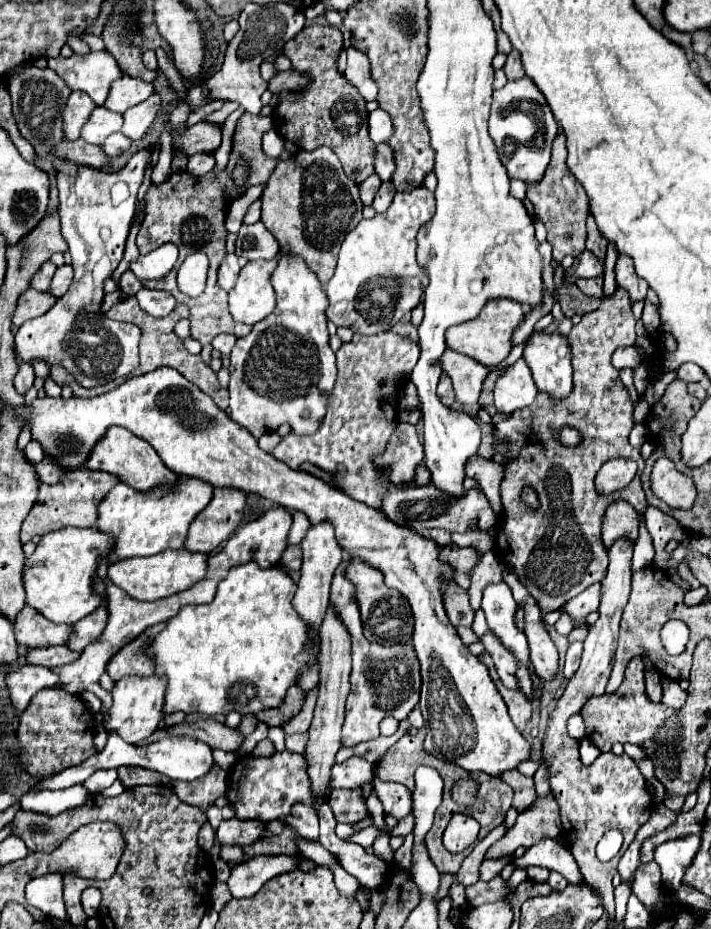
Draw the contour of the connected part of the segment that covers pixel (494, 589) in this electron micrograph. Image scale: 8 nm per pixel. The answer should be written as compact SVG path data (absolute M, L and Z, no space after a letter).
M505 582L499 584L489 584L483 590L483 604L481 610L485 612L487 624L491 628L491 632L495 632L495 636L501 640L501 644L505 648L509 648L515 658L519 660L519 686L523 690L525 696L531 694L531 678L527 672L527 664L529 664L529 648L527 648L527 638L523 632L519 632L515 628L513 616L517 610L517 602L513 600L513 594L509 590L509 586Z

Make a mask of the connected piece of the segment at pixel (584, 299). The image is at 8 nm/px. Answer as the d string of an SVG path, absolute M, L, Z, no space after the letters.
M559 266L555 270L555 286L557 286L557 292L559 292L561 310L563 310L563 314L567 318L573 318L575 314L583 316L587 312L593 312L605 300L605 296L601 296L601 298L589 298L573 282L567 282L563 266Z

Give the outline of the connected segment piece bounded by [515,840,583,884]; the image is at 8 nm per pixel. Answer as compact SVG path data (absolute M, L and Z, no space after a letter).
M541 840L539 844L531 846L521 858L515 858L515 866L525 866L525 862L529 862L529 866L543 866L555 870L563 874L569 884L583 882L583 874L565 842L557 844L553 840Z

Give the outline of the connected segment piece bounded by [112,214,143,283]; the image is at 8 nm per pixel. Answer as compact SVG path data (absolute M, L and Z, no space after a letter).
M143 214L139 216L139 220L135 220L135 222L133 222L133 226L131 226L131 229L126 241L123 258L119 263L119 266L116 268L116 270L112 274L113 280L115 280L117 283L119 282L123 272L125 272L129 268L130 263L137 260L138 257L140 256L140 253L136 245L136 236L137 236L137 230L139 230L137 226L139 226L139 222L141 222L141 218L143 218Z

